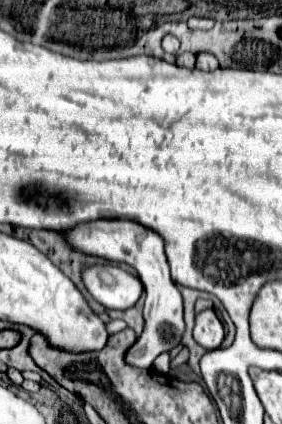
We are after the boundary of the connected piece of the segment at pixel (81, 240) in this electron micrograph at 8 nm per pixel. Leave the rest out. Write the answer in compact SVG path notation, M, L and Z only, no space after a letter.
M101 220L101 222L79 224L77 228L67 230L67 240L73 248L77 248L85 254L95 254L95 256L101 256L107 260L125 262L139 272L139 278L147 292L145 308L143 308L145 330L137 338L137 342L127 350L125 358L127 358L127 364L131 364L131 366L150 369L153 360L161 352L169 352L173 346L179 344L181 334L185 330L183 302L181 302L181 294L179 294L175 282L169 276L169 264L167 264L167 258L163 252L163 238L155 230L151 230L143 224L137 224L137 222Z

